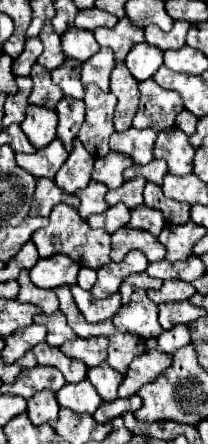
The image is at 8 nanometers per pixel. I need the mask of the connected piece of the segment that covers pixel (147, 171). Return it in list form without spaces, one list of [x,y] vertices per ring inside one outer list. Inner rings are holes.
[[[153,159],[151,163],[147,163],[147,165],[137,165],[135,169],[137,169],[137,175],[145,177],[147,181],[153,181],[153,183],[161,185],[161,183],[163,183],[163,177],[165,177],[165,173],[167,173],[167,163],[165,163],[163,159]]]

